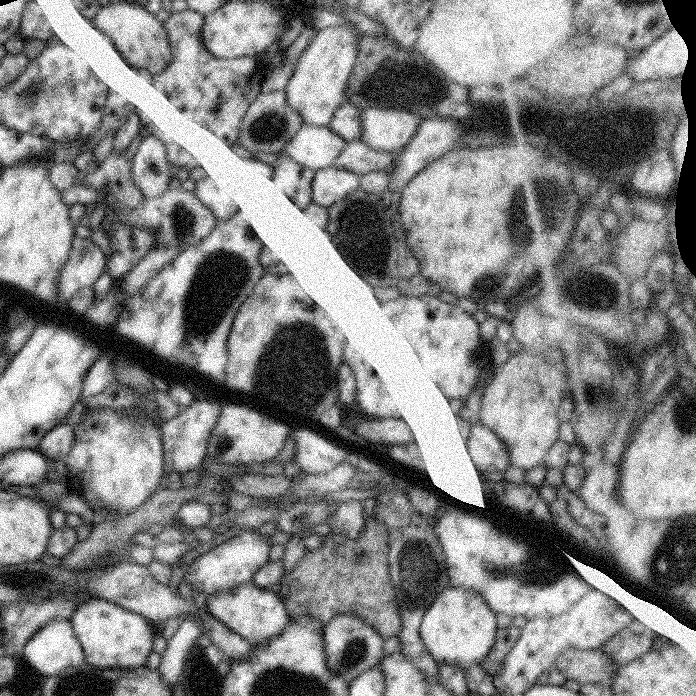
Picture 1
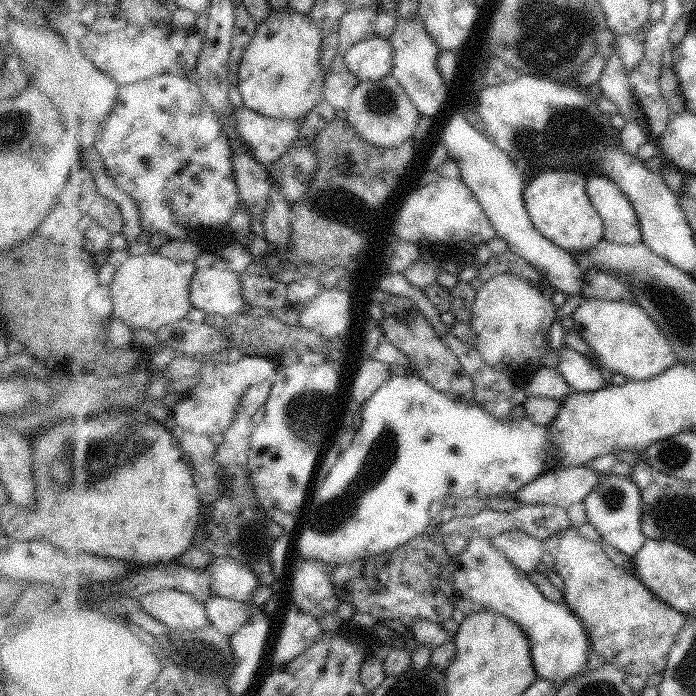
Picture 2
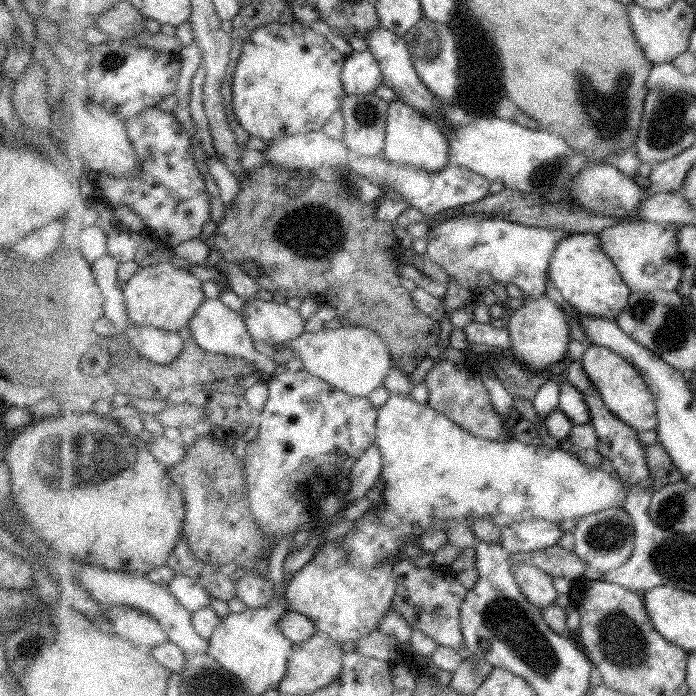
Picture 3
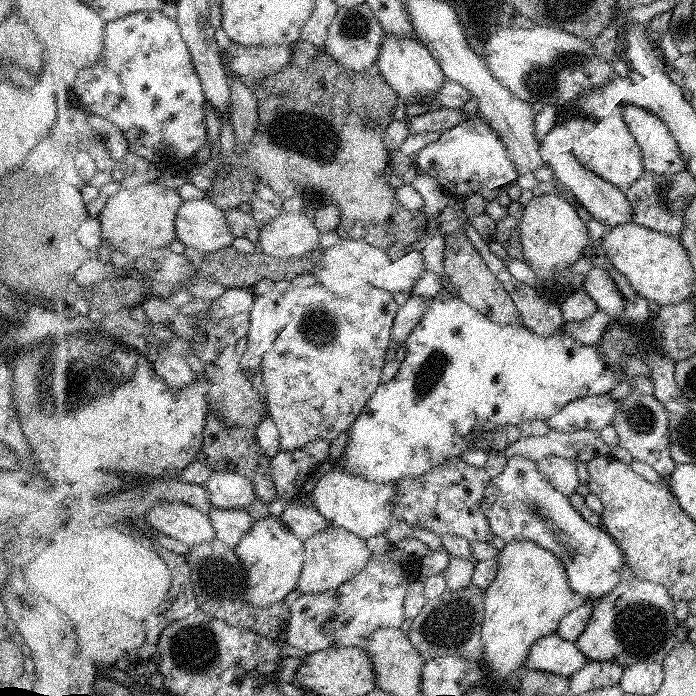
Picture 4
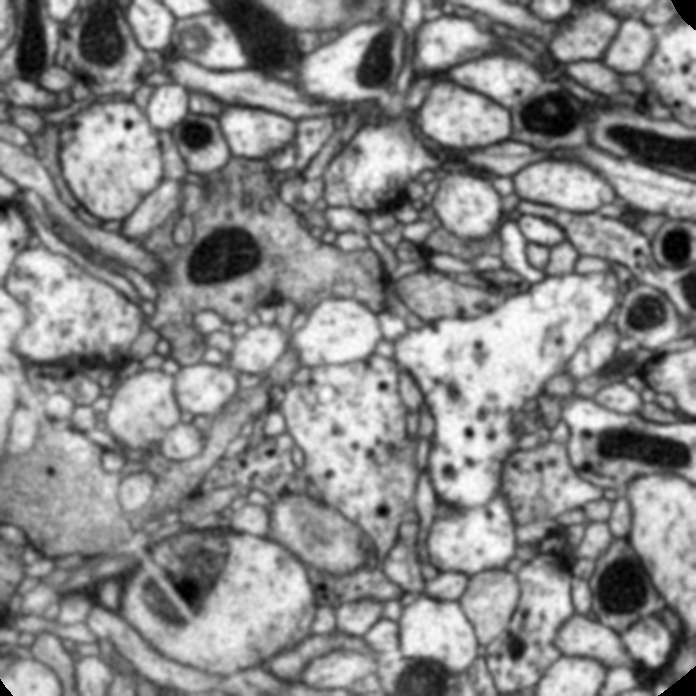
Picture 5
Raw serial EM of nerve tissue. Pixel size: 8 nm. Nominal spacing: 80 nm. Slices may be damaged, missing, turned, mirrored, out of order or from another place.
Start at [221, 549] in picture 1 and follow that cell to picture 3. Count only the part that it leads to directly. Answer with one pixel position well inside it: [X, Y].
[477, 251]

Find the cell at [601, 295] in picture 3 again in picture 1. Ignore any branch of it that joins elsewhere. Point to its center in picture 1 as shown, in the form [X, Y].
[109, 637]

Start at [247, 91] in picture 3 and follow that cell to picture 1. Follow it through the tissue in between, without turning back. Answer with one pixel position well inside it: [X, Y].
[456, 626]

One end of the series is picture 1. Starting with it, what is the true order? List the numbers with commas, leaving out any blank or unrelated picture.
1, 2, 4, 5, 3

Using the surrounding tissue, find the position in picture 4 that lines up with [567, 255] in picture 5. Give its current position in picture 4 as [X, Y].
[602, 324]

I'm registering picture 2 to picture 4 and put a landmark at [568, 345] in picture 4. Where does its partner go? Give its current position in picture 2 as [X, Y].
[531, 419]

